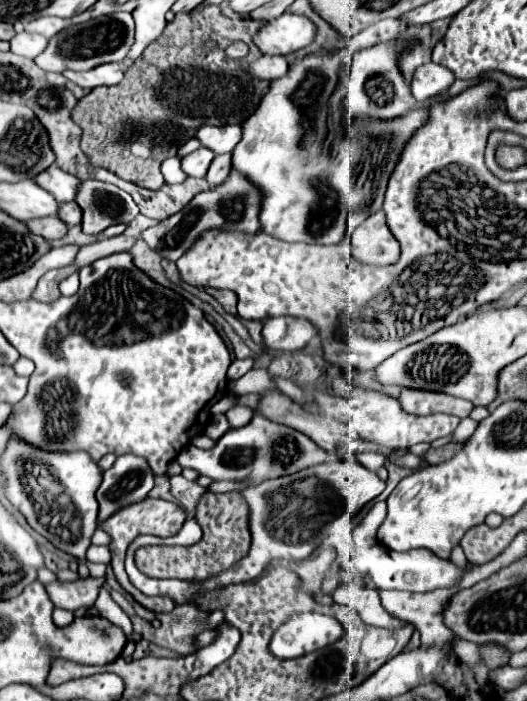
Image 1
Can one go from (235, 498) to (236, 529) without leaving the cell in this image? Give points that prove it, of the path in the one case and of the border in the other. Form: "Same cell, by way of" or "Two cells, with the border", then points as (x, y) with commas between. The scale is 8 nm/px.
Same cell, by way of (235, 528)

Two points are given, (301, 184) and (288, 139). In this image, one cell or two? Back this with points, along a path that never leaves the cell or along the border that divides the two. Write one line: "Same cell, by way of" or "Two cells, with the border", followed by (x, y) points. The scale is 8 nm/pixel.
Same cell, by way of (296, 164)

